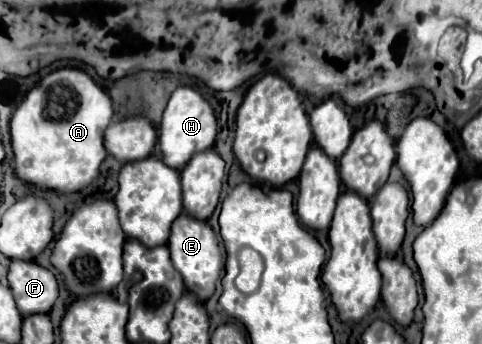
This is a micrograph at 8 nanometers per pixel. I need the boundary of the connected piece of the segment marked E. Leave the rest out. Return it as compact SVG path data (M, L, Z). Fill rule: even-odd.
M178 215L176 221L172 223L168 249L170 249L170 259L176 267L176 271L184 277L186 289L192 291L200 301L206 301L214 293L214 285L226 263L226 251L224 251L222 243L218 241L216 233L212 231L210 223L192 221L192 217Z

